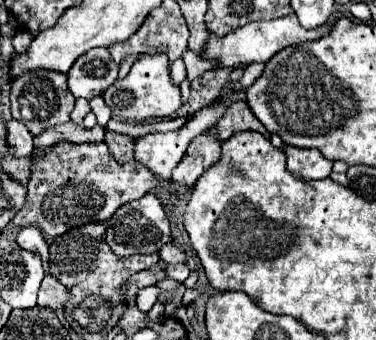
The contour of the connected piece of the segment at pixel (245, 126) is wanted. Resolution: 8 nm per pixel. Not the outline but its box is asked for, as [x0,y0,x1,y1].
[215,100,269,140]

